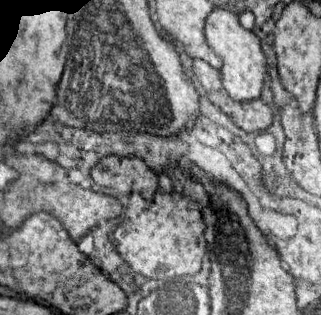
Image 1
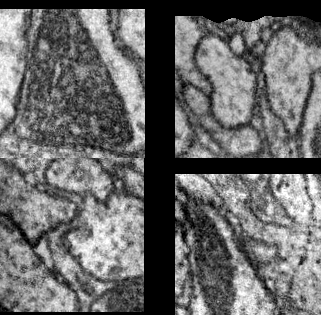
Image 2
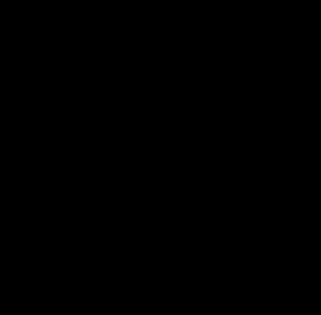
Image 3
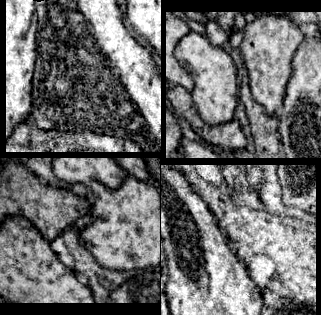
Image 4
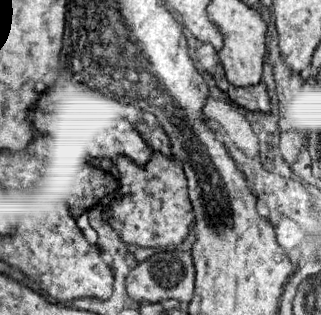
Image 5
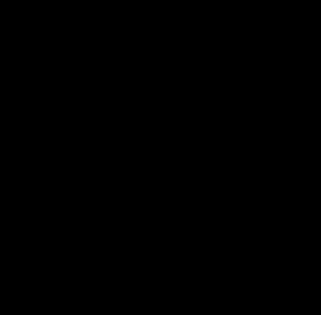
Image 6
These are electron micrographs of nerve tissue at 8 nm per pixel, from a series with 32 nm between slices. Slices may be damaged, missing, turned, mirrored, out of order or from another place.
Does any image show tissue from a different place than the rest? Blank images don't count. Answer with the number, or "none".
none

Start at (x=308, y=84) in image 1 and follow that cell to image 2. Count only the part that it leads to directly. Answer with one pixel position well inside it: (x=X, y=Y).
(x=290, y=61)

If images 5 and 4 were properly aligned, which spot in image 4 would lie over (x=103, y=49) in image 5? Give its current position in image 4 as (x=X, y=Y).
(x=76, y=80)

